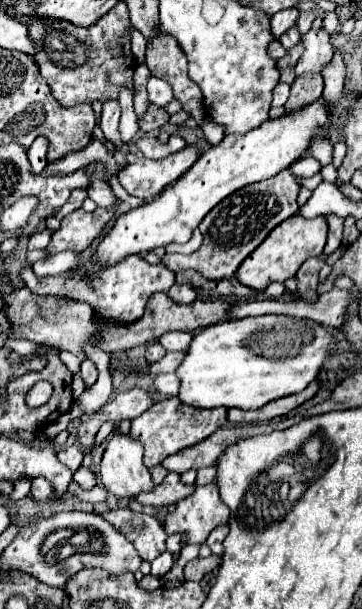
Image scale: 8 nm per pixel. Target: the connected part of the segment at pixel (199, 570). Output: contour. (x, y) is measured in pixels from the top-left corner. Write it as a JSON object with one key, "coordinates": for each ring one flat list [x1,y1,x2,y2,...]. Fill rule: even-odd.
{"coordinates":[[210,555,208,559,196,557,194,561,190,561,190,563,184,567,184,579,200,581,206,573,212,573,212,571,218,567,218,561,220,561,220,557,216,557,216,555]]}

